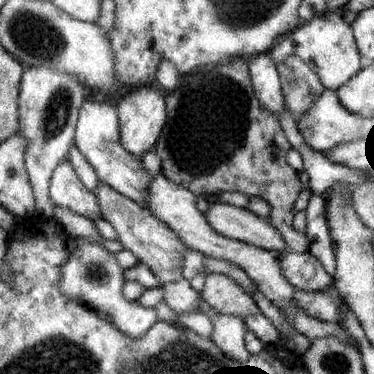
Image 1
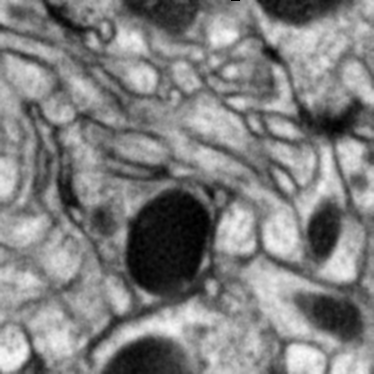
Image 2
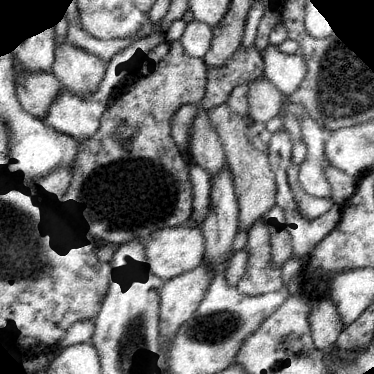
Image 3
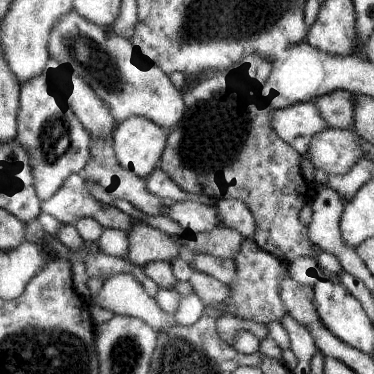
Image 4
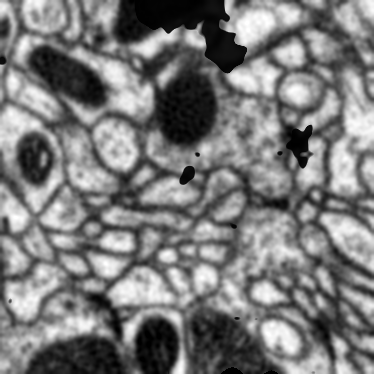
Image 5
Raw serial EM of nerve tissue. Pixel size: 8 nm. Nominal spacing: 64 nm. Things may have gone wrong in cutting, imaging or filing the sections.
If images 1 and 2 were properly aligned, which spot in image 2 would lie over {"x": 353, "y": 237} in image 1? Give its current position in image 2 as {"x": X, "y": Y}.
{"x": 13, "y": 142}

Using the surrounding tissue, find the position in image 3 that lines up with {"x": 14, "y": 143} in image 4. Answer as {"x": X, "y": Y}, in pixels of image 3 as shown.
{"x": 245, "y": 356}

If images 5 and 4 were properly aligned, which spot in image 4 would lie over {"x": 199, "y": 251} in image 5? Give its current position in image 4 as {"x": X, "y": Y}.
{"x": 190, "y": 274}

